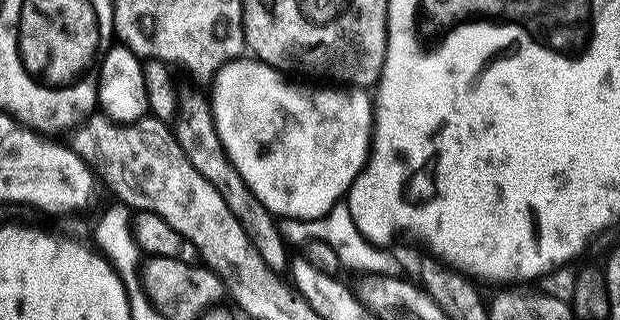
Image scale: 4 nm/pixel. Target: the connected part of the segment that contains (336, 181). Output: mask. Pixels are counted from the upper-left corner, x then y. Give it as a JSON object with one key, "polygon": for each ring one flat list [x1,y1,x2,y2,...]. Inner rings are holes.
{"polygon":[[254,57,234,58,225,64,218,71,214,72,215,92,209,95,211,111,215,115,215,128,221,137,223,147,227,150,227,160,241,173,241,177,249,185,249,189,259,198,260,203,264,203,267,210,276,217,283,219,320,219,327,214,330,207,335,206,346,196,347,191,363,170,369,148,373,143,373,99,366,90,347,89,351,91,338,91,338,86,323,85,327,87,298,87,295,83,286,83,284,76,275,68,260,63]]}

